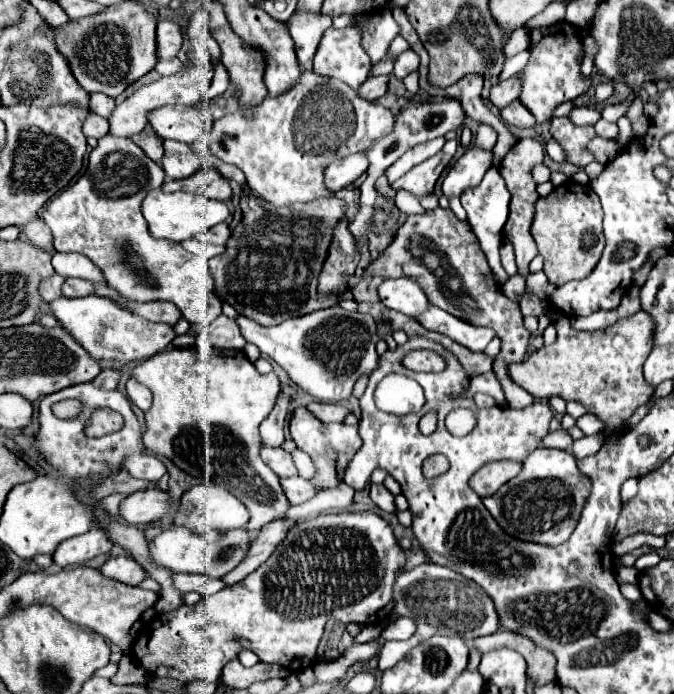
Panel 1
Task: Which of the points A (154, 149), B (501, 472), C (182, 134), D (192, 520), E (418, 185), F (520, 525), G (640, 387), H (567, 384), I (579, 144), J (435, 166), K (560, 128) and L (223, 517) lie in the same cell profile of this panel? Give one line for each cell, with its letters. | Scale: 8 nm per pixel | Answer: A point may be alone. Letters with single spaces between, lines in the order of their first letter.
A
B
C
D L
E J
F
G H
I K

